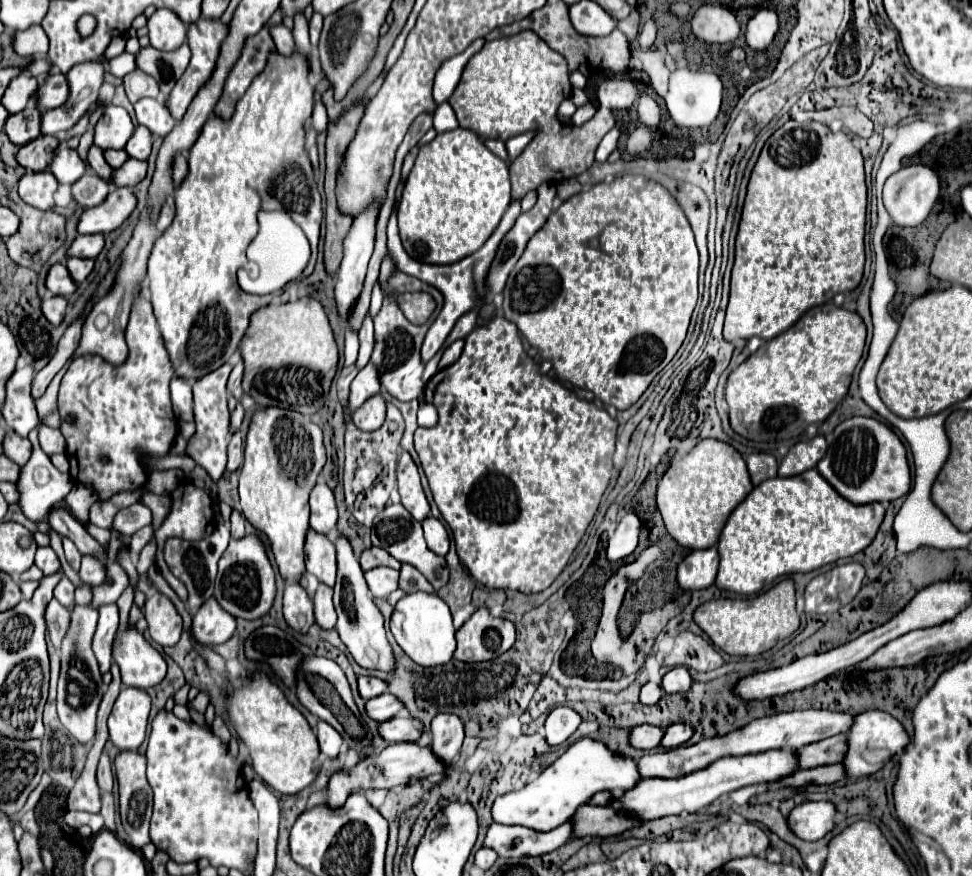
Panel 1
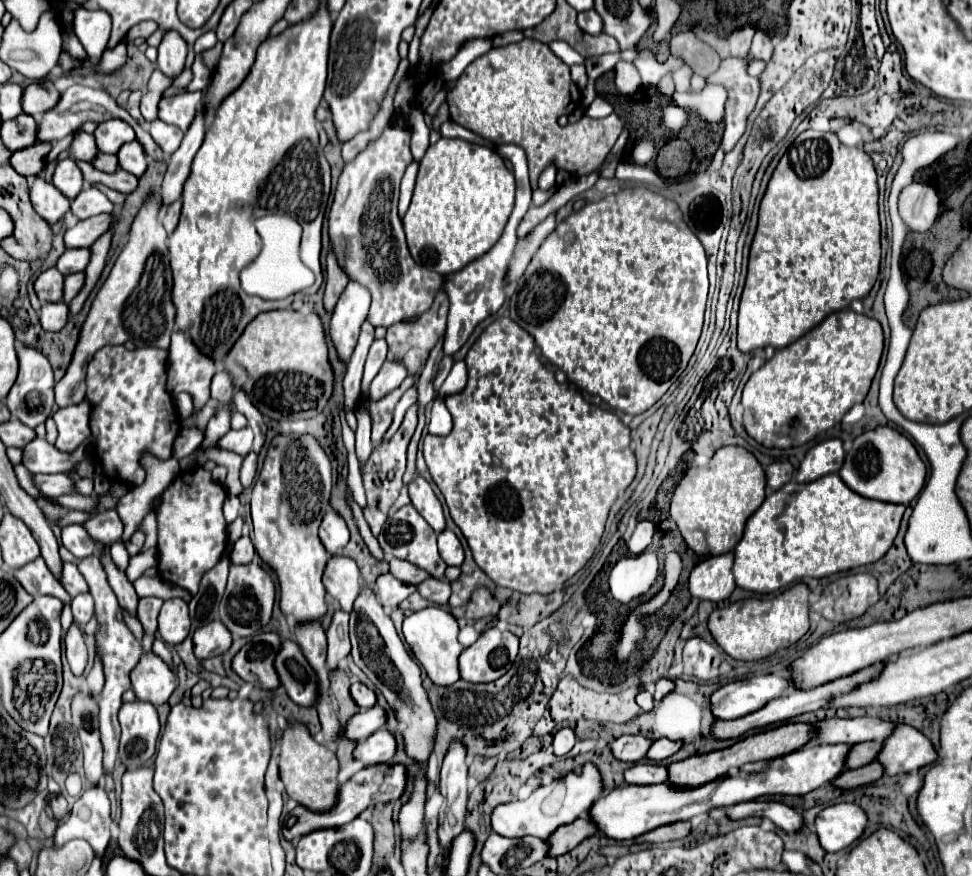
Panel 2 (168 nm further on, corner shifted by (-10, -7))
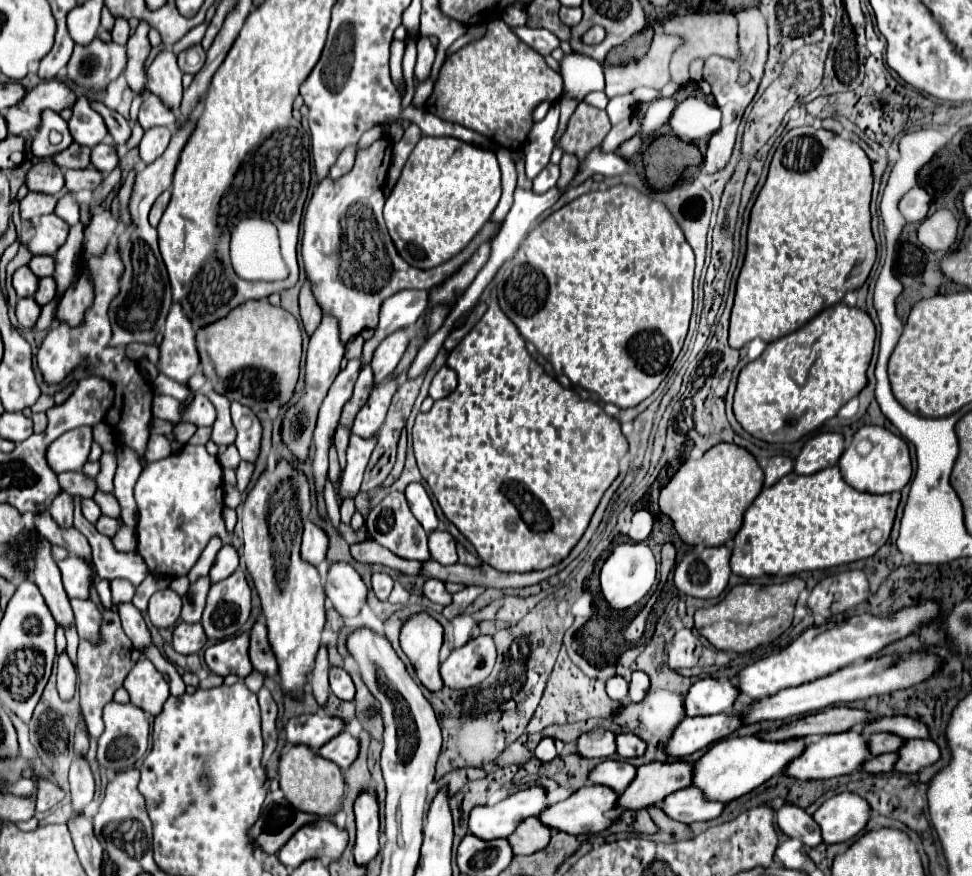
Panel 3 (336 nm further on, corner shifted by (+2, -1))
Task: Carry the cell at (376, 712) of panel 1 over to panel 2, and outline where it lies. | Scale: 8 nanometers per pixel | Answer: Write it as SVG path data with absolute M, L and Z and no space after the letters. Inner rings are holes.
M374 706L374 708L360 710L358 714L354 714L342 728L340 736L348 738L352 742L360 742L360 740L368 738L372 732L384 728L384 724L386 724L386 712L380 706Z

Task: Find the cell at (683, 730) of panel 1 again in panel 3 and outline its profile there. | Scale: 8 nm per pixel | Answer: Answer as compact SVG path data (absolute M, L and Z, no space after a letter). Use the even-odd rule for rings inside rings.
M620 734L616 738L616 746L618 746L618 754L622 758L634 758L634 756L642 756L646 752L646 742L640 742L640 738L636 738L634 734Z

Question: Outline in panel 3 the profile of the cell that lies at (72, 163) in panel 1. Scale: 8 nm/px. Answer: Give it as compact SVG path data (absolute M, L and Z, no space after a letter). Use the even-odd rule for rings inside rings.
M44 158L30 168L26 174L26 184L34 192L58 194L64 188L64 172L52 158Z

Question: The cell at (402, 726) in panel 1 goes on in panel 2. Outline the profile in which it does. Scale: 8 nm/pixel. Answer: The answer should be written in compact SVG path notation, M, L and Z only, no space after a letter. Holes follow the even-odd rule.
M378 730L368 736L364 742L358 742L352 756L360 760L364 766L374 764L390 764L396 752L396 740L388 730Z

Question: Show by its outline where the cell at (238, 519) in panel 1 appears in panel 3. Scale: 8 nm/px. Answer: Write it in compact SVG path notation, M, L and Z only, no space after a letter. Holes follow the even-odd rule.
M224 544L222 550L216 554L216 560L214 560L214 566L210 570L210 580L212 582L218 582L222 578L228 578L236 568L238 568L238 552L232 544Z

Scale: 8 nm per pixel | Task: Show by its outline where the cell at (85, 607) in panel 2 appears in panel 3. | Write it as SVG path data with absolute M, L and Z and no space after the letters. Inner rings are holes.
M72 598L70 604L72 604L72 610L74 610L78 636L86 638L90 642L98 642L100 640L100 634L98 634L100 612L98 612L96 604L90 602L90 600L80 600L80 598Z

